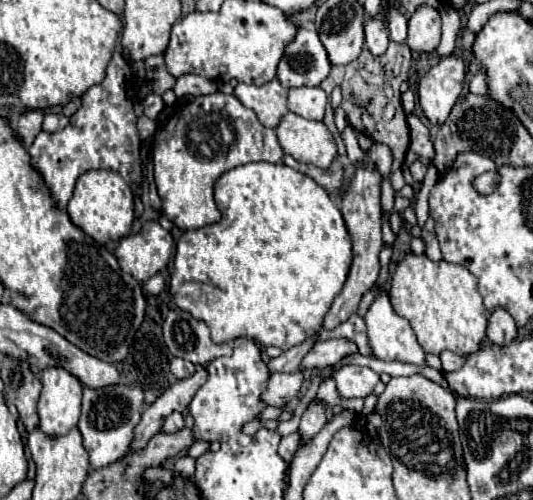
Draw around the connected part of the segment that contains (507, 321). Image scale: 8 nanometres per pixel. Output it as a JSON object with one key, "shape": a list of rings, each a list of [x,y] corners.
{"shape":[[[499,309],[489,315],[489,327],[487,327],[487,339],[495,347],[505,347],[505,343],[513,343],[517,339],[517,327],[513,317]]]}

